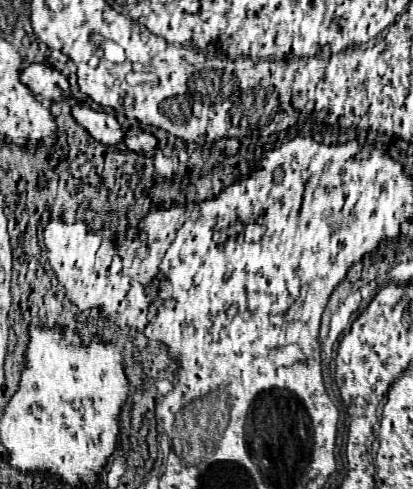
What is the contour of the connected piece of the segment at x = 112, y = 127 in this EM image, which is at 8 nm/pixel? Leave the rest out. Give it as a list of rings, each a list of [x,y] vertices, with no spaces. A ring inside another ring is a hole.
[[[75,106],[73,108],[73,118],[77,120],[77,124],[81,124],[95,140],[99,140],[105,146],[113,146],[119,148],[119,144],[125,138],[125,130],[121,128],[121,124],[117,122],[117,118],[113,114],[105,114],[105,112],[97,112],[91,110],[87,106]]]

